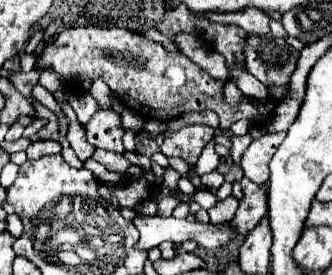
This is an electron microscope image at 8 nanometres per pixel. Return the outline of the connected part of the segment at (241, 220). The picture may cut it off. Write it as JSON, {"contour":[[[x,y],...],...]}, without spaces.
{"contour":[[[247,178],[241,180],[241,186],[243,200],[239,204],[239,210],[235,212],[233,224],[239,228],[239,232],[247,234],[267,216],[267,186],[265,184],[257,186]]]}

